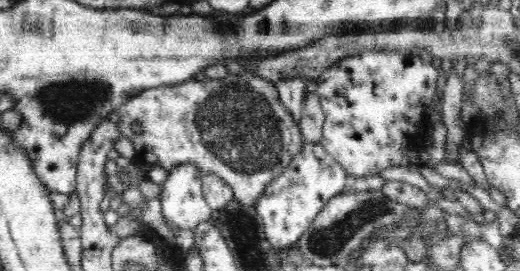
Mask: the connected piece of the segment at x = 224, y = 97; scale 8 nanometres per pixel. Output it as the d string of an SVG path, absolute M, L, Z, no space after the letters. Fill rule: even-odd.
M249 72L246 74L232 73L226 76L226 78L207 79L205 81L190 79L175 85L164 85L143 90L140 94L136 94L136 96L132 96L132 98L128 99L128 102L124 102L124 104L116 110L116 113L120 115L120 120L118 120L116 125L118 125L118 129L120 129L121 136L126 136L126 138L129 138L134 144L135 160L138 162L149 162L152 164L151 166L161 166L168 172L178 165L196 165L196 169L200 169L201 177L208 173L214 173L224 180L224 182L232 188L236 201L244 205L254 206L258 197L266 190L268 184L274 181L276 177L279 177L281 172L290 164L290 161L300 152L304 142L299 125L293 121L292 115L288 112L286 106L279 101L276 85L260 76L254 77L252 73ZM133 122L140 123L141 132L139 134L134 133L134 130L132 130Z

